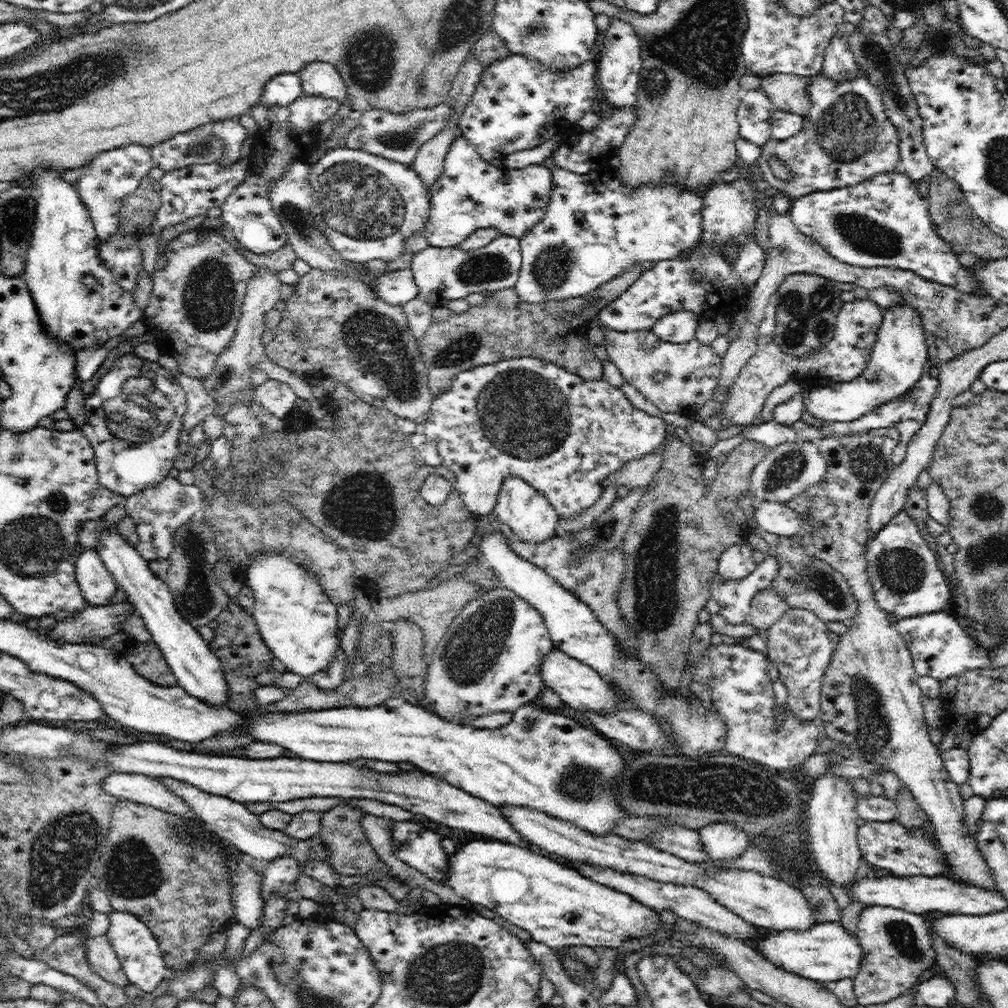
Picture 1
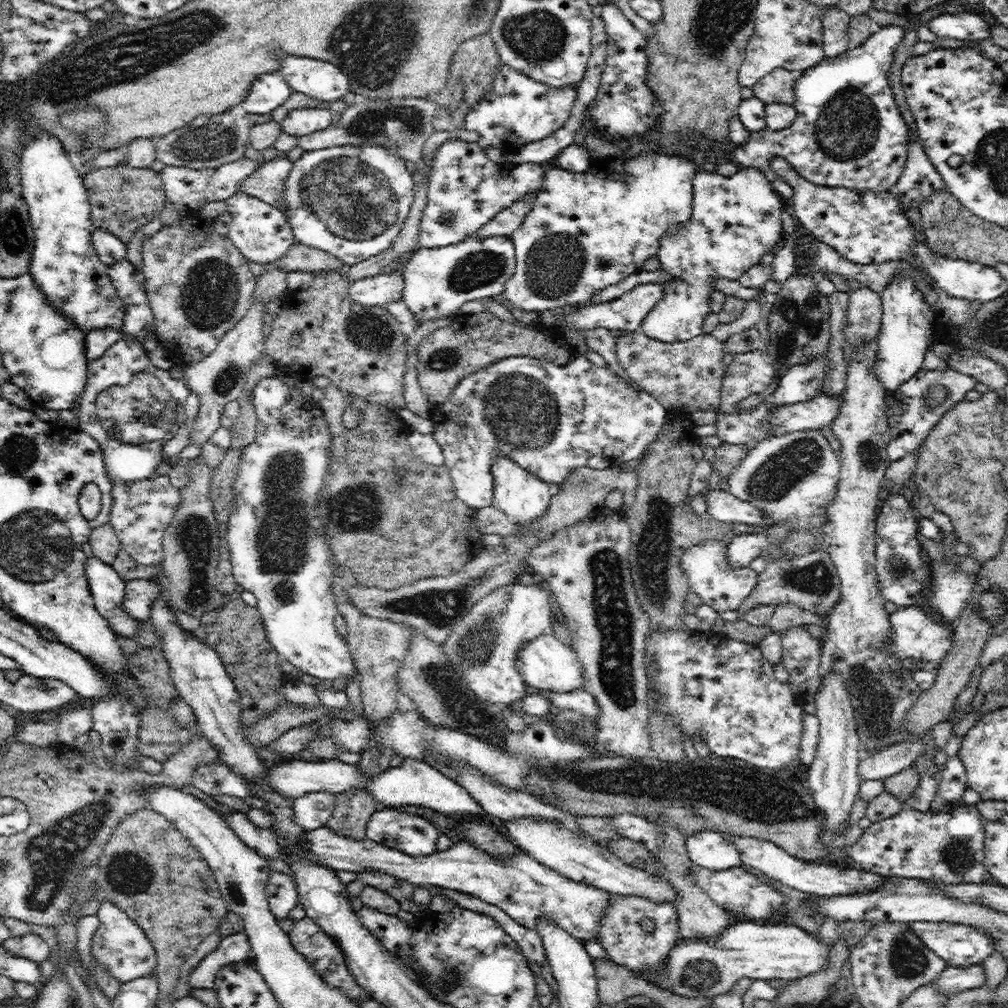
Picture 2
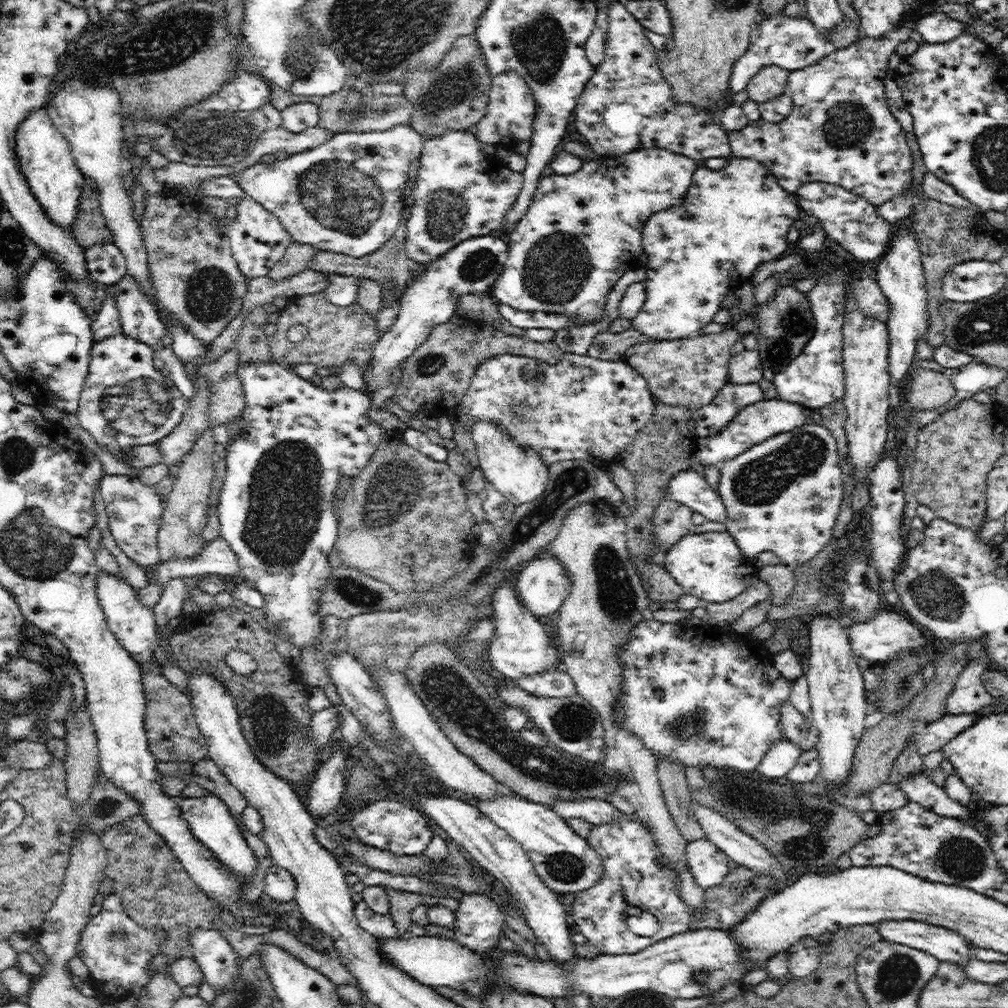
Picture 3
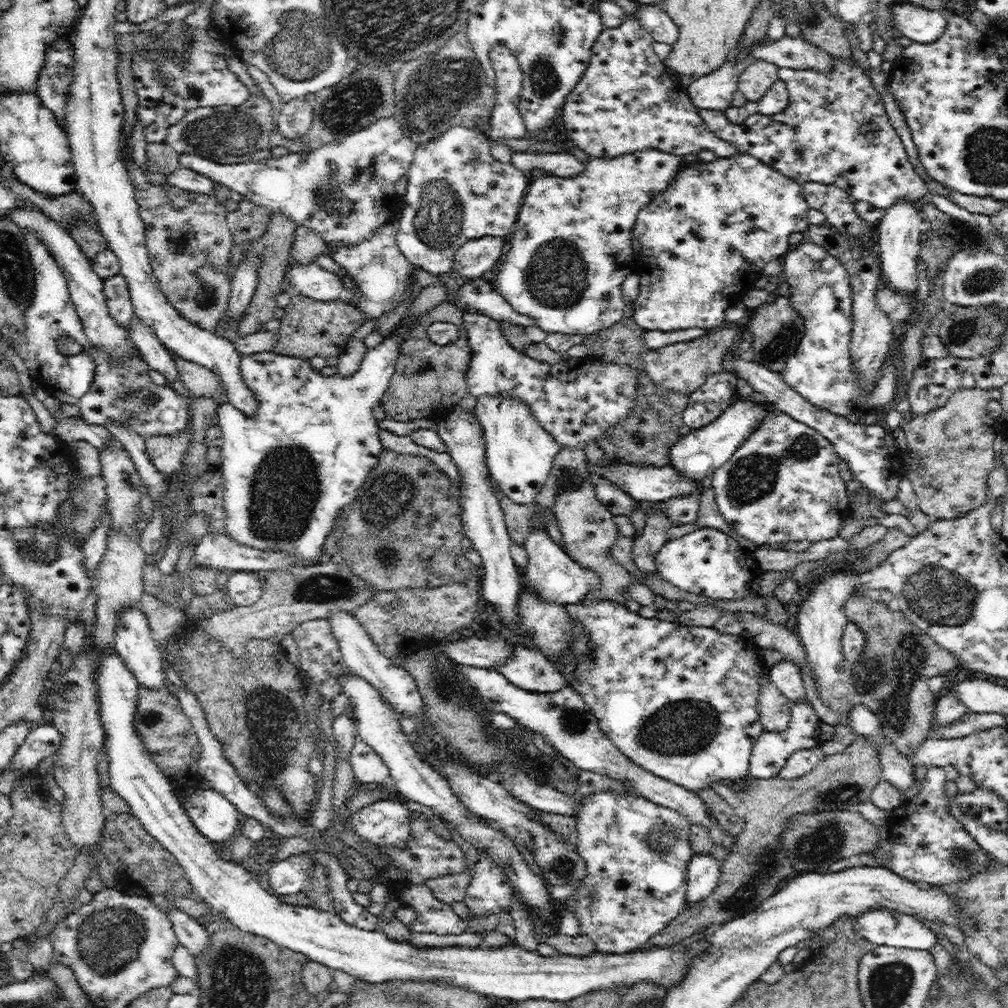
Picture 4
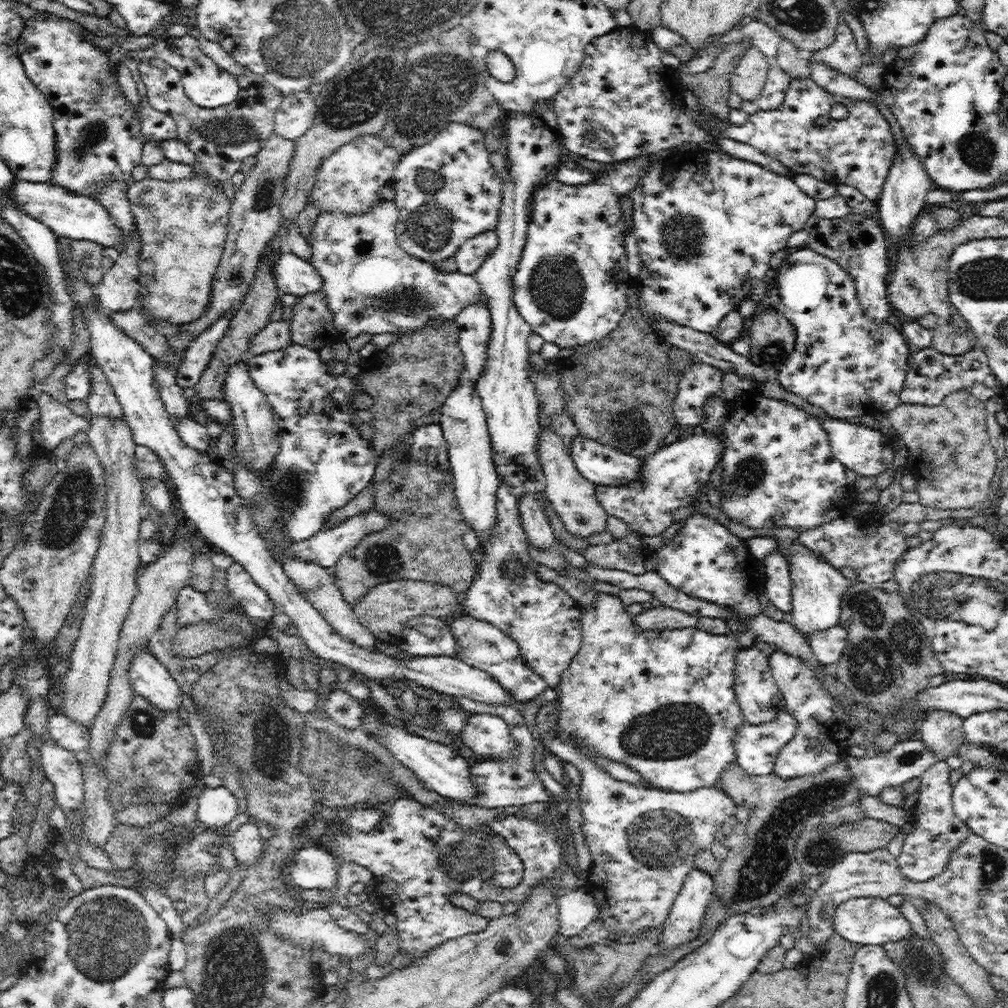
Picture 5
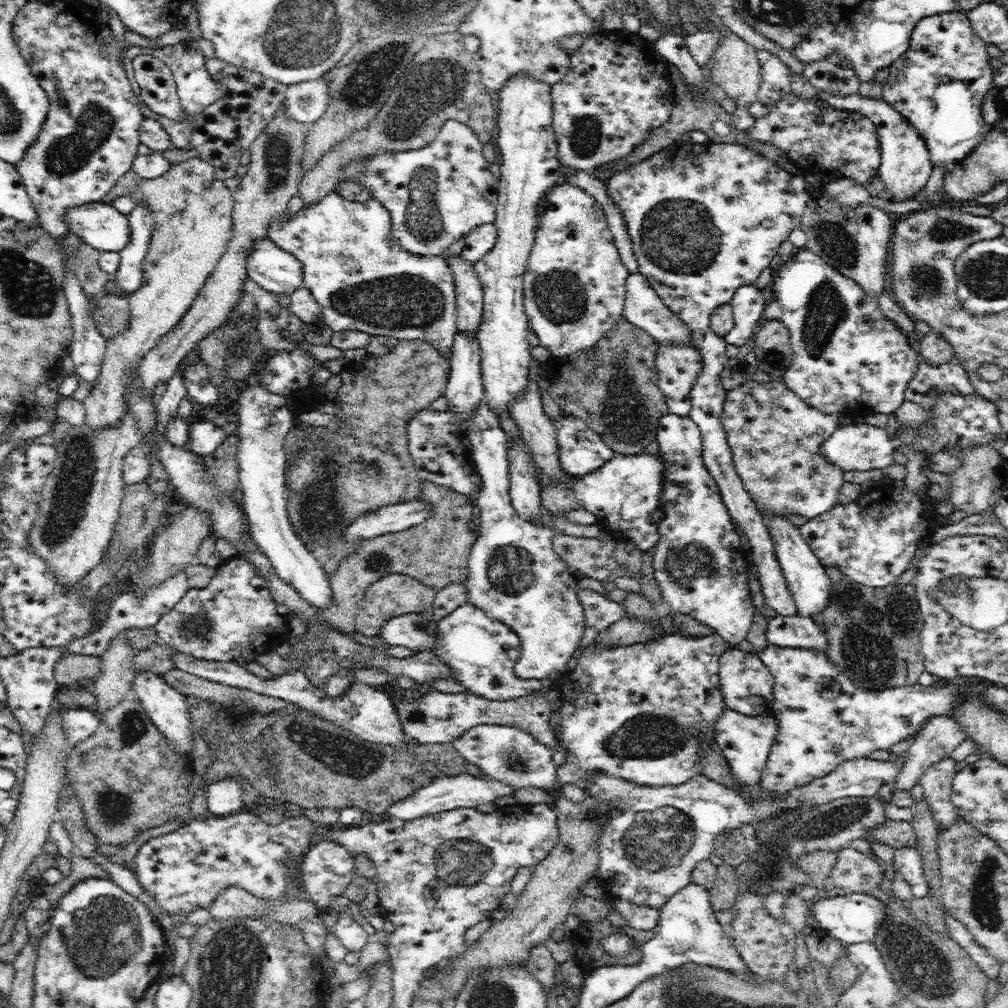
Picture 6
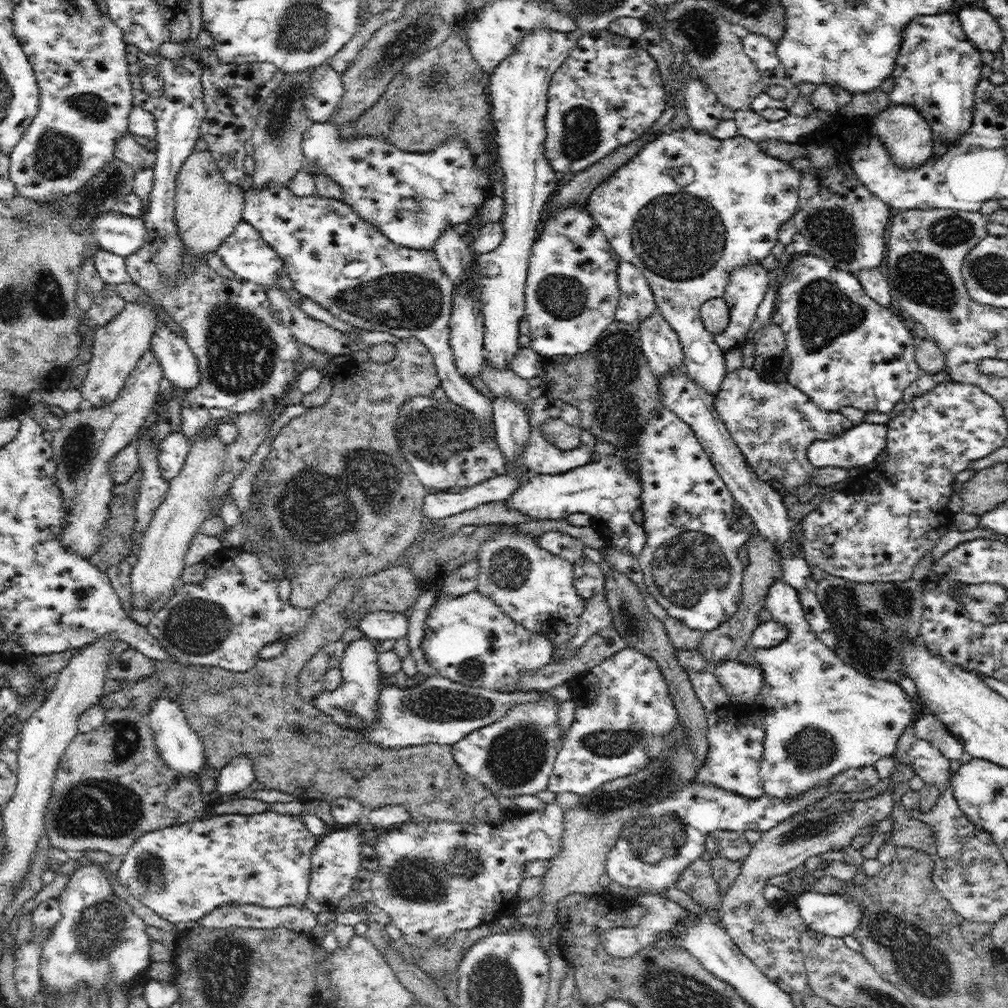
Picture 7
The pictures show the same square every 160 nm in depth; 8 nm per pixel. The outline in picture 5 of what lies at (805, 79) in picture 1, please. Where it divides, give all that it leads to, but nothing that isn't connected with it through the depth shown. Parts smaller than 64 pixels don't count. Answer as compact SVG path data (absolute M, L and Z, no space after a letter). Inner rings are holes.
M752 46L742 54L734 72L730 74L730 87L732 92L738 93L743 101L755 101L762 93L769 69L768 59L756 47Z

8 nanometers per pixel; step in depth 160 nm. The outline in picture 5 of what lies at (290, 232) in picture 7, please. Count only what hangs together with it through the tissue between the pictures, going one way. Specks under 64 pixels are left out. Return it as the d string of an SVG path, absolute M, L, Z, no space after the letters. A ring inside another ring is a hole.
M381 199L364 214L342 214L341 212L320 212L320 216L316 218L316 224L310 232L310 236L304 236L308 244L311 246L311 260L310 263L314 265L314 268L320 273L322 277L322 292L327 296L327 302L329 310L333 313L334 328L340 333L341 339L353 339L362 333L369 333L371 335L392 333L396 336L404 334L414 334L418 330L424 330L428 324L442 324L443 322L455 322L455 317L460 314L461 311L469 305L477 303L487 302L487 296L482 293L478 281L474 275L467 275L459 270L451 273L442 273L440 266L430 264L424 260L420 260L415 256L408 254L397 243L397 223L399 220L398 207L394 204L394 201L388 201ZM498 476L498 504L496 504L496 526L492 530L490 540L482 545L483 560L476 564L476 578L461 595L463 612L472 618L489 622L497 626L503 633L509 634L520 647L520 653L526 661L526 665L540 675L548 686L558 688L562 673L578 654L582 644L581 614L582 609L578 603L560 586L554 582L546 582L540 579L536 573L536 562L528 555L529 544L524 527L521 525L521 517L518 508L518 499L510 492L509 484L506 484Z

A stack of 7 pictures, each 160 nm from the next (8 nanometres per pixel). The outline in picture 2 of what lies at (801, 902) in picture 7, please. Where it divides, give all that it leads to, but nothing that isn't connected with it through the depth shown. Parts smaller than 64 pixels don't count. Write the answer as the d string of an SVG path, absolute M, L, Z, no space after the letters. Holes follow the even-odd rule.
M912 922L906 927L948 965L962 967L980 963L996 952L990 933L972 925Z

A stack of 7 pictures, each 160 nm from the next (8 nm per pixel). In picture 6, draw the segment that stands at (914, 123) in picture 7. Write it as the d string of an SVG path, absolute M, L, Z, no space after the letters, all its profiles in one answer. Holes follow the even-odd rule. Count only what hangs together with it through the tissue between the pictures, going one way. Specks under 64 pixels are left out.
M819 92L819 99L825 100L829 106L838 110L858 111L876 125L881 148L879 177L882 179L887 198L891 202L906 202L926 186L933 167L927 144L920 133L910 124L910 121L894 110L894 107L883 99L865 98L858 92L846 96L846 98L838 98Z

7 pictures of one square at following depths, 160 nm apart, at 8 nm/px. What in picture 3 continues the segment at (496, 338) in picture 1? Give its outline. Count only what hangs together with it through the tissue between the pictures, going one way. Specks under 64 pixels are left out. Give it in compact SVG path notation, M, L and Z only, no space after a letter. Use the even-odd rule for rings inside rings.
M454 314L449 322L437 325L428 340L420 344L415 352L404 361L401 381L393 396L393 402L410 412L424 412L440 416L453 414L466 394L470 382L482 362L500 354L521 355L536 358L540 362L556 365L565 354L558 345L550 342L532 342L523 337L505 334L488 322L472 321Z

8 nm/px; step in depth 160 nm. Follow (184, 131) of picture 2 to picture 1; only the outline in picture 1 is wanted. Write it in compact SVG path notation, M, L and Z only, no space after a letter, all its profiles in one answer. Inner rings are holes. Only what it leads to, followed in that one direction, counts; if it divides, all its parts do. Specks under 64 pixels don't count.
M210 124L174 134L150 148L153 166L163 171L178 170L186 165L219 162L225 153L225 144L211 134Z

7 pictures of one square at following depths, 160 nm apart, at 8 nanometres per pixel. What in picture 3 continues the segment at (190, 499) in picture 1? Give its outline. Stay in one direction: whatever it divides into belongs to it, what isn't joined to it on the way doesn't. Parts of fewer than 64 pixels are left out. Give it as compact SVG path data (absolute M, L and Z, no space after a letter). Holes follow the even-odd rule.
M105 474L100 478L98 489L105 502L108 528L118 547L140 566L146 568L158 564L161 555L157 547L157 536L165 499L160 497L156 486L142 483L137 477Z

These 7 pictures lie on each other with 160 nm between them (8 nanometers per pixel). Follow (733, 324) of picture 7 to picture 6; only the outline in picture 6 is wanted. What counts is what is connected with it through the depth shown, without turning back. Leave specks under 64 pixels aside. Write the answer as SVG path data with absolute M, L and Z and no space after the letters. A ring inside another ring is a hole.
M753 284L739 286L730 304L736 324L726 334L725 342L741 347L751 340L758 324L762 322L762 313L766 308L764 290L760 290Z

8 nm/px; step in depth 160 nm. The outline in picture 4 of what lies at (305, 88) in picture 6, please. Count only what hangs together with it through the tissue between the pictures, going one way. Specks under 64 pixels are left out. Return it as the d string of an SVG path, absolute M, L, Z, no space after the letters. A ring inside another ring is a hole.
M298 98L283 104L275 128L288 139L300 139L310 130L313 121L313 106L305 99Z

